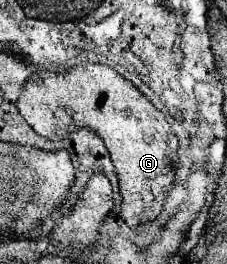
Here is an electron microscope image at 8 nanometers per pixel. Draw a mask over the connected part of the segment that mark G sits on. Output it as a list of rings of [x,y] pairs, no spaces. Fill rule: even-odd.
[[[84,63],[62,75],[38,73],[26,81],[16,107],[44,139],[62,141],[66,139],[66,133],[60,133],[62,127],[84,127],[104,141],[120,181],[122,219],[128,227],[136,229],[162,213],[166,193],[176,185],[178,139],[164,113],[114,69]]]

